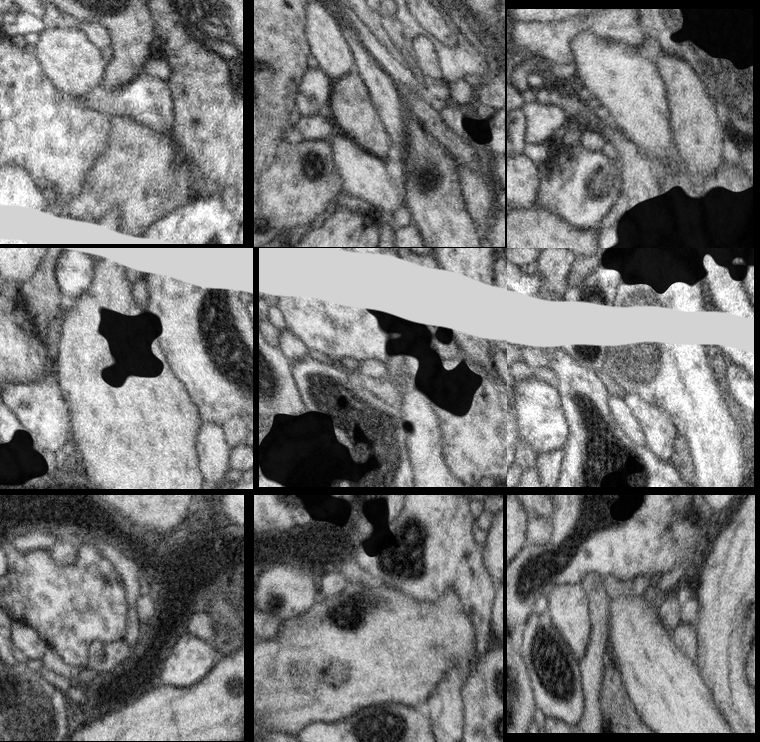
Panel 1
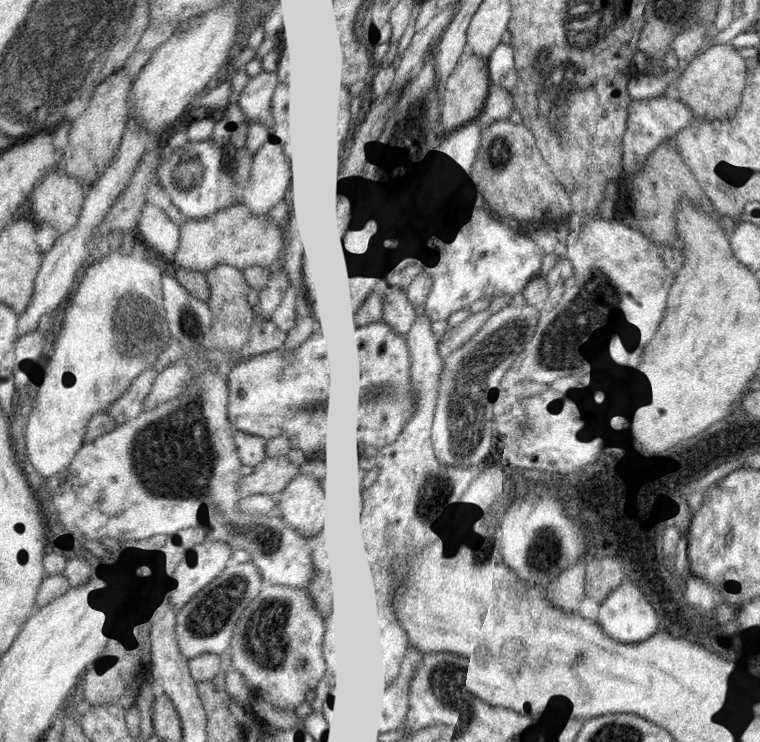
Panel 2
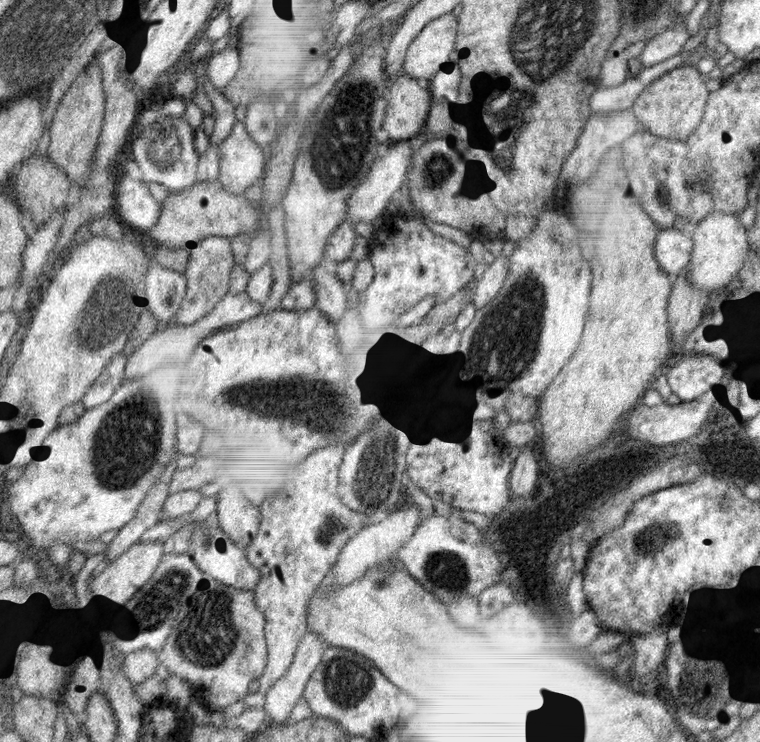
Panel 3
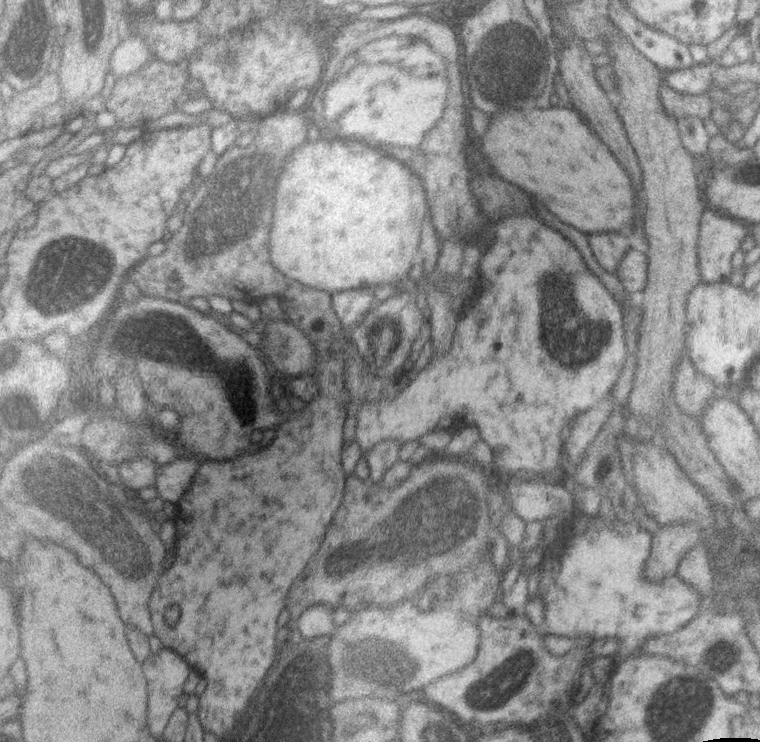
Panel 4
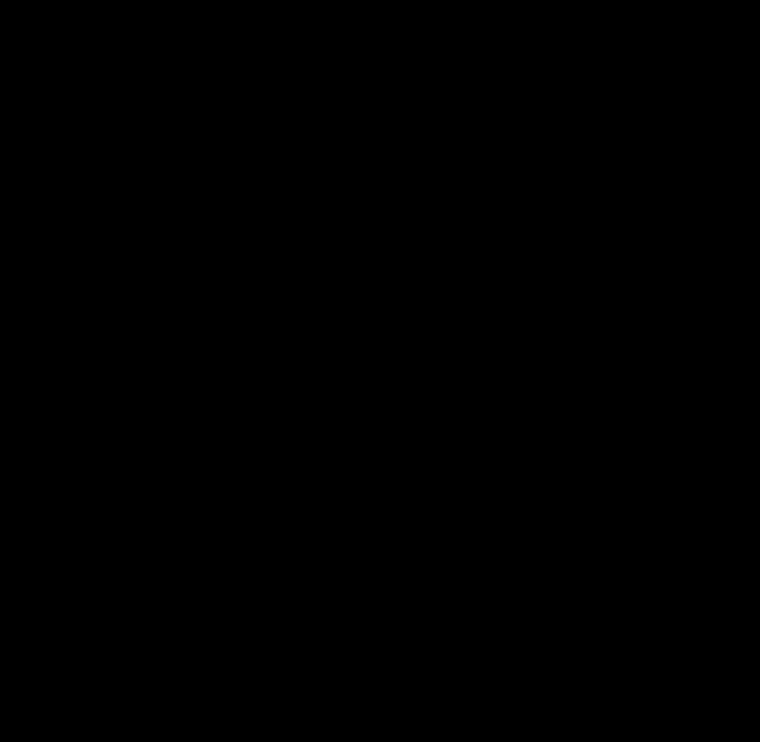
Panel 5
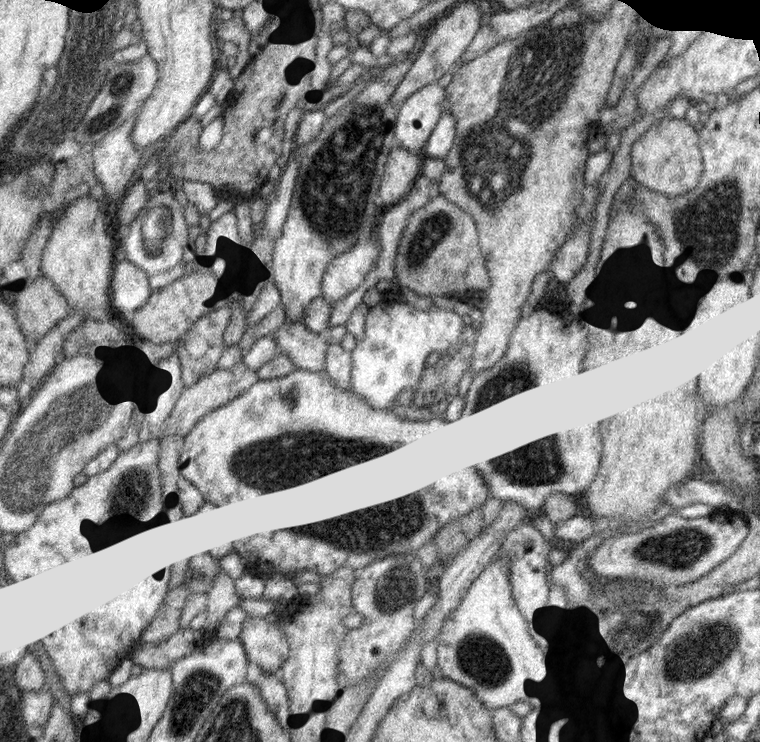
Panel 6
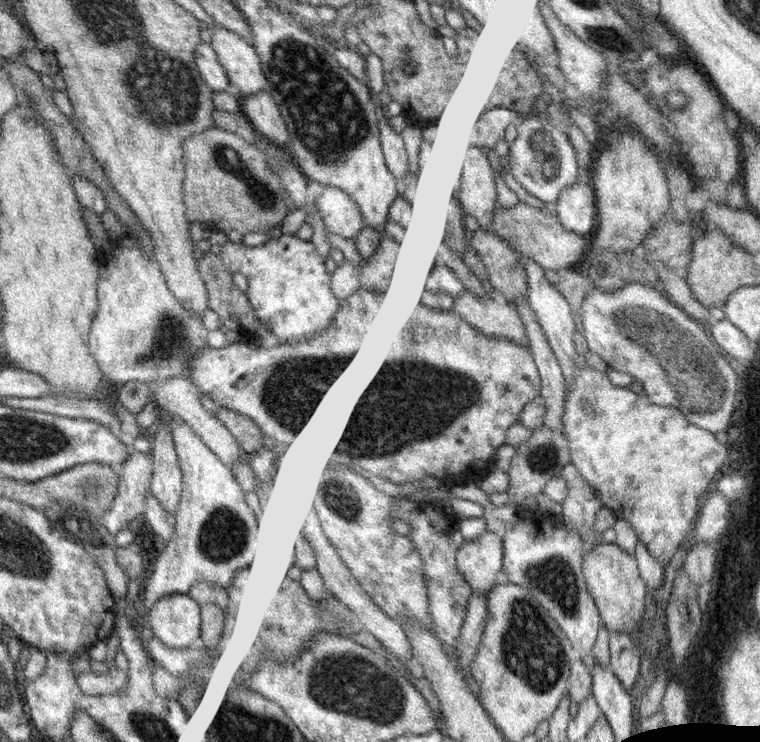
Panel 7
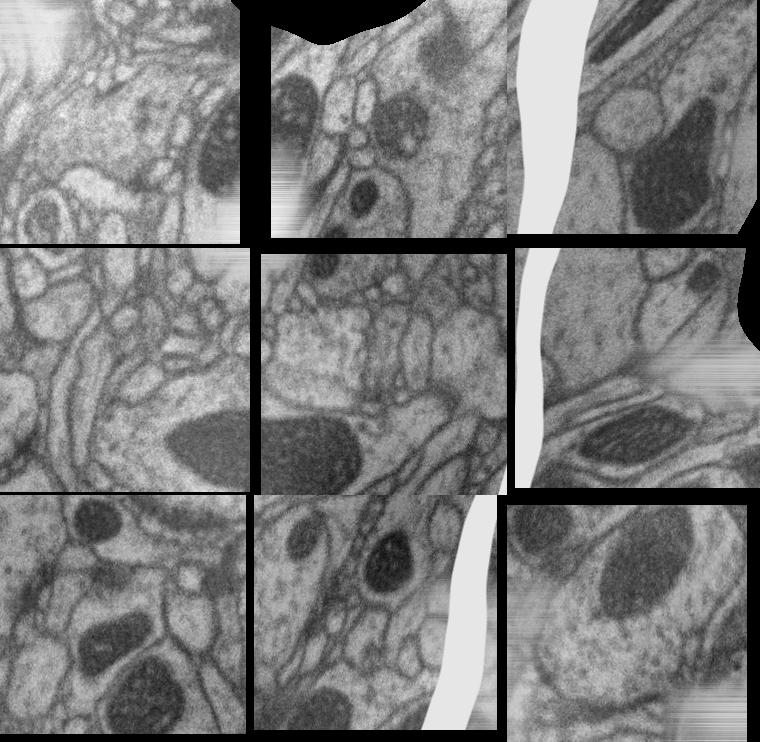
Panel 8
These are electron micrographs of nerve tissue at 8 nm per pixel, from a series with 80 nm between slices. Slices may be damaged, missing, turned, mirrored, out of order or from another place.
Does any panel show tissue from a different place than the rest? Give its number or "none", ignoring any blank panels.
4

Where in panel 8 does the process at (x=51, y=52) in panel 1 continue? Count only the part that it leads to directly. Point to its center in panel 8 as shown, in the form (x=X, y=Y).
(x=626, y=119)

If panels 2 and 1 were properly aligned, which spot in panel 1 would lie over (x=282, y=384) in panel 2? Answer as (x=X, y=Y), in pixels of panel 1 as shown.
(x=516, y=402)

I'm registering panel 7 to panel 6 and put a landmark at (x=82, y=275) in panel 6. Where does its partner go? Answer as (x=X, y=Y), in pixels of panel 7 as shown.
(x=626, y=197)

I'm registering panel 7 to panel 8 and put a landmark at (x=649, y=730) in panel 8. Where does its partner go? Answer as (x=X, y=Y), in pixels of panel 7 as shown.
(x=33, y=681)

